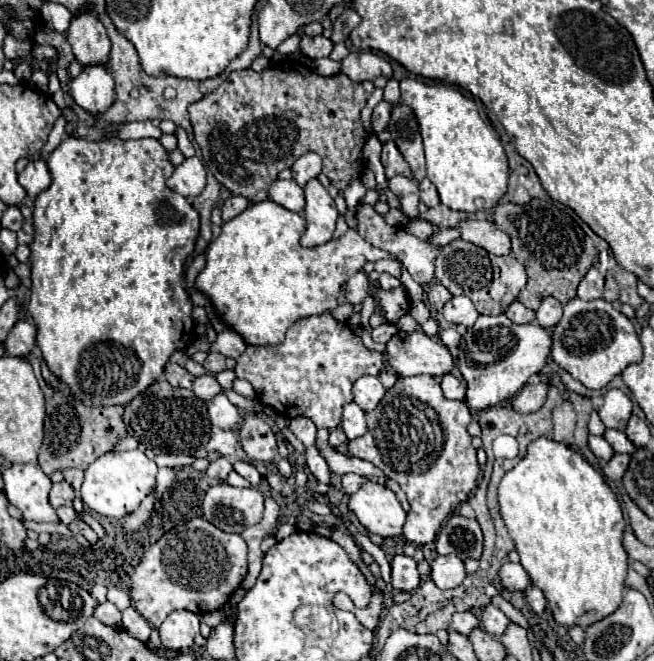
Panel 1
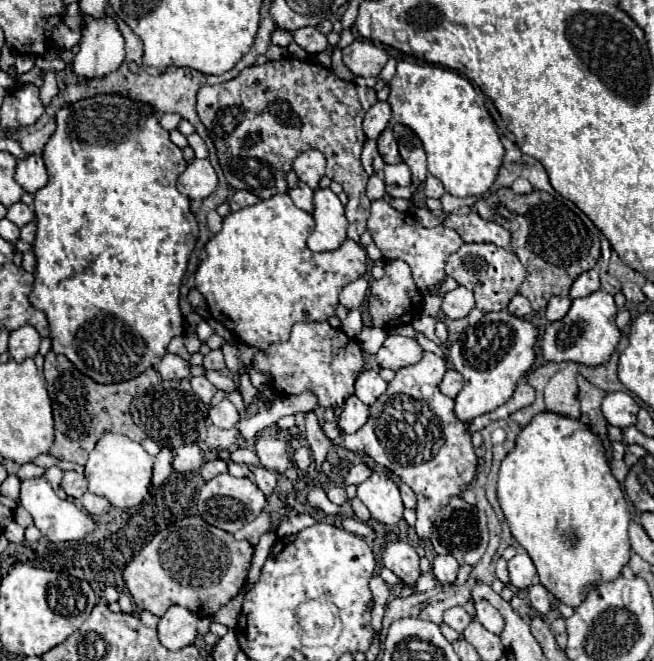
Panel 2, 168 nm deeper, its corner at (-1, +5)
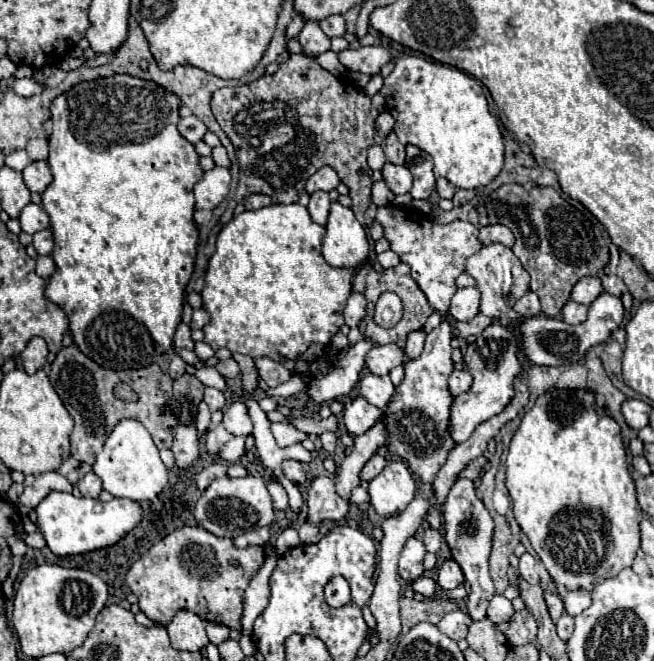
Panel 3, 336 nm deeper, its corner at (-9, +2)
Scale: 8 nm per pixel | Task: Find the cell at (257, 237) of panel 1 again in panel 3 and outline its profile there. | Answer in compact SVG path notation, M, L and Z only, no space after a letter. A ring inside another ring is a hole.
M271 204L267 208L261 210L245 210L239 216L233 216L233 220L229 224L223 226L223 230L217 236L217 250L209 260L207 266L207 274L205 274L205 286L201 290L201 298L203 298L203 308L209 312L211 320L209 324L203 328L205 332L205 342L217 350L217 348L229 348L231 352L239 352L239 354L247 354L251 358L261 358L267 356L271 360L283 362L283 360L297 360L297 356L301 356L311 344L329 344L331 338L339 332L339 328L343 326L343 308L347 304L347 298L351 294L351 278L355 274L355 270L347 270L347 268L333 268L325 262L325 258L321 256L321 240L323 240L323 226L315 224L307 212L307 208L303 208L301 204Z

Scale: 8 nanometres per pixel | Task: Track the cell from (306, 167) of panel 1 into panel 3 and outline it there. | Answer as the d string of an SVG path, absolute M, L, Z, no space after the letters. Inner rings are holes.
M323 166L321 170L317 170L309 180L307 180L307 194L313 194L313 192L317 192L317 190L325 190L325 192L331 192L333 188L337 188L339 186L339 176L337 176L337 172L333 170L333 168L329 168L329 166Z

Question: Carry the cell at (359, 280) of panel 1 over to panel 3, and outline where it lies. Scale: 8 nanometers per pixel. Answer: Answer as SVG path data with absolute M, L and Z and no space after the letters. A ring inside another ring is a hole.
M351 294L345 306L345 324L349 328L359 326L361 320L365 318L365 312L367 312L367 300L363 298L363 294Z

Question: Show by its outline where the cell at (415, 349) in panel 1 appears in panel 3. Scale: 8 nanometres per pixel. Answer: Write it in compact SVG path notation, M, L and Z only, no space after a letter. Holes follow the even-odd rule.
M375 344L365 356L365 366L371 374L385 376L385 374L389 374L391 368L403 364L403 356L405 356L405 352L399 350L395 344L385 344L385 346Z

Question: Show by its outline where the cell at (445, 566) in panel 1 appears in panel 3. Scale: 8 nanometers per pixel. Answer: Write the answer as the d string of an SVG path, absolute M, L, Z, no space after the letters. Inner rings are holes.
M445 560L437 570L437 584L445 592L457 588L463 580L465 580L463 572L461 572L461 568L459 568L459 564L455 560Z

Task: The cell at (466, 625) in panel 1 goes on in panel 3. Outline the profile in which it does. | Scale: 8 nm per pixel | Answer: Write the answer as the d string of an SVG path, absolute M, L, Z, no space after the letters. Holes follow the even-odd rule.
M455 610L455 612L447 612L447 614L439 620L437 628L439 628L443 634L447 634L449 638L453 638L453 640L461 640L461 638L467 636L469 624L471 624L469 614L465 614L463 610Z

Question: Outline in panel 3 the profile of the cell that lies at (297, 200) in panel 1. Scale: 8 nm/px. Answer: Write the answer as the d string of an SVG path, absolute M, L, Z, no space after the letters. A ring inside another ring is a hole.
M315 192L311 196L311 202L309 202L309 212L311 212L311 218L325 226L327 224L327 216L329 216L329 206L331 206L331 200L329 200L329 194L327 192Z

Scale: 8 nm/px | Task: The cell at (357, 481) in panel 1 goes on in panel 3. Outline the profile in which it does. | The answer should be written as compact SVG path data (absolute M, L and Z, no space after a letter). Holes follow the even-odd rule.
M375 454L365 466L363 466L363 470L361 470L361 478L363 480L373 480L383 468L387 466L387 460L385 460L385 456L381 456L381 454Z

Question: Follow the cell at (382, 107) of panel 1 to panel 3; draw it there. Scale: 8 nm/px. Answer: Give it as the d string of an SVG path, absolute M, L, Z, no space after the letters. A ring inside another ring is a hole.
M381 112L381 114L377 116L377 120L375 120L375 130L377 130L377 136L379 136L379 138L385 138L385 136L393 130L393 124L395 124L395 120L391 118L391 114Z

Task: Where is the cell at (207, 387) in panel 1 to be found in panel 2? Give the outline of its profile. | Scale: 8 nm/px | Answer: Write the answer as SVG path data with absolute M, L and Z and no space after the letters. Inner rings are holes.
M191 377L191 387L199 399L203 399L203 403L209 403L217 391L217 387L207 381L207 377Z

